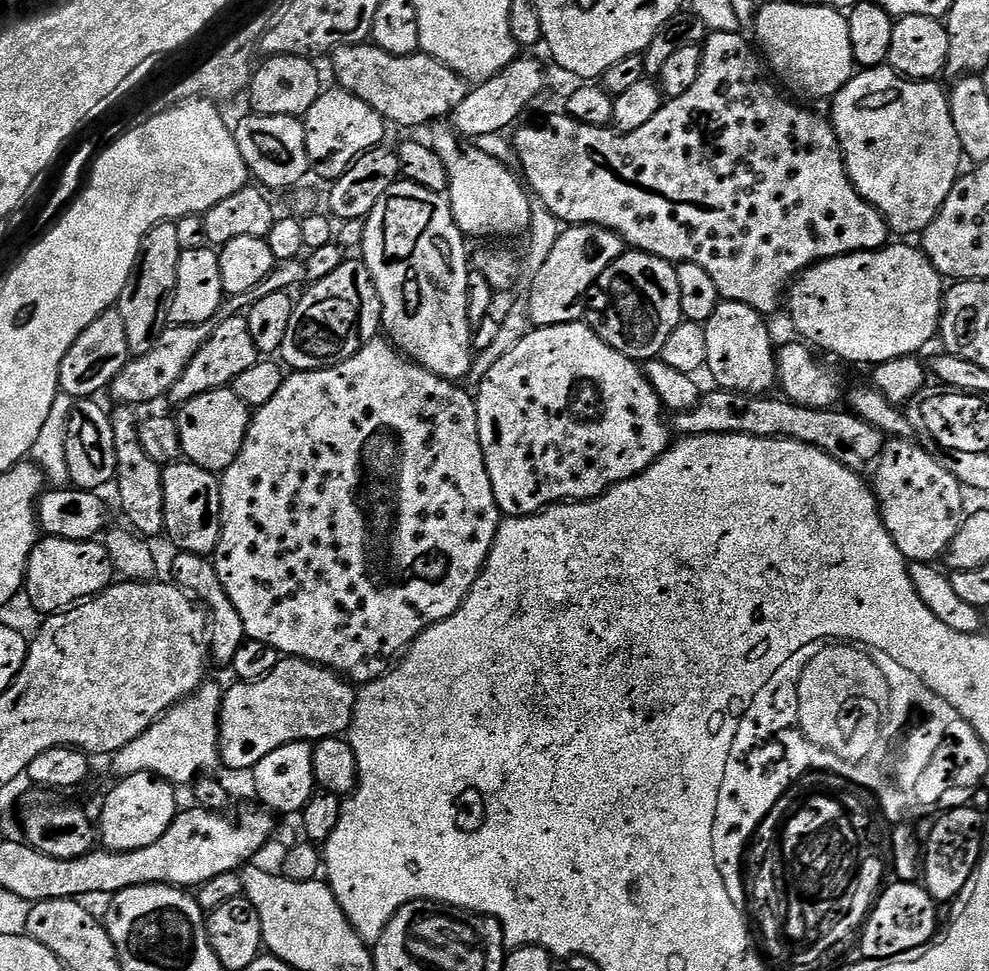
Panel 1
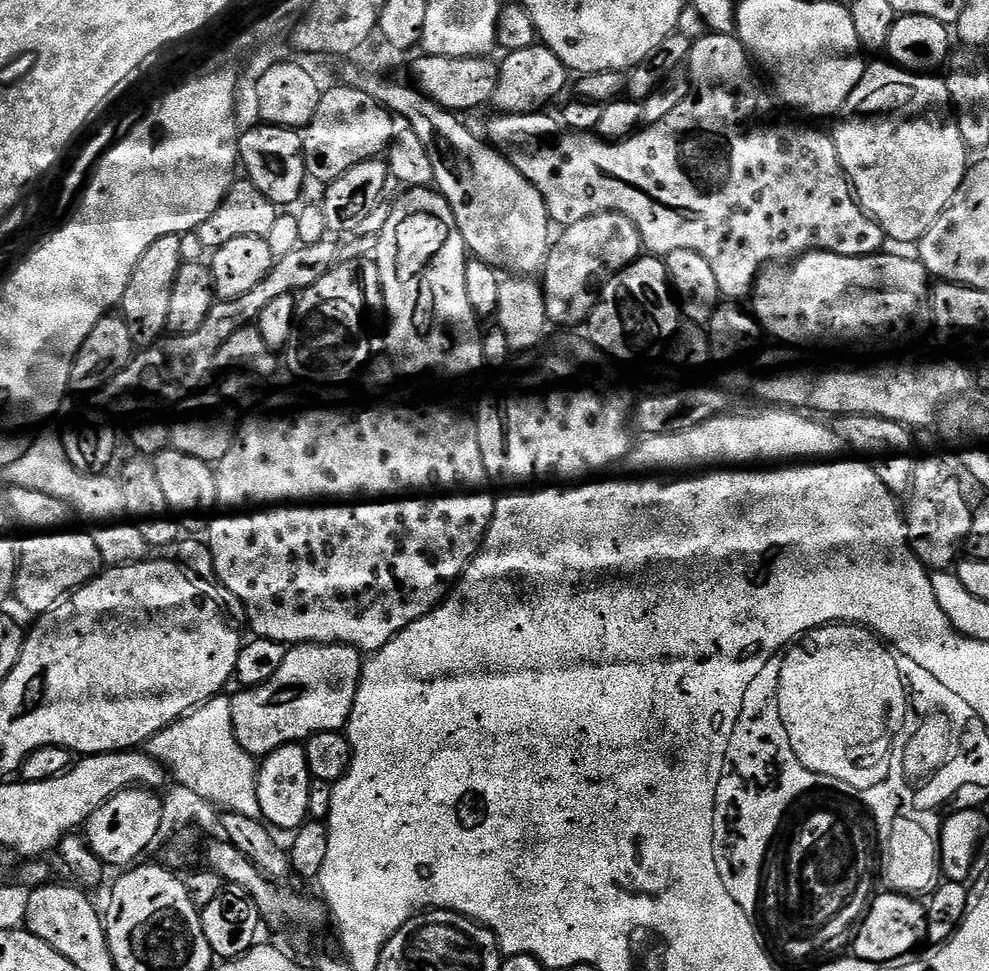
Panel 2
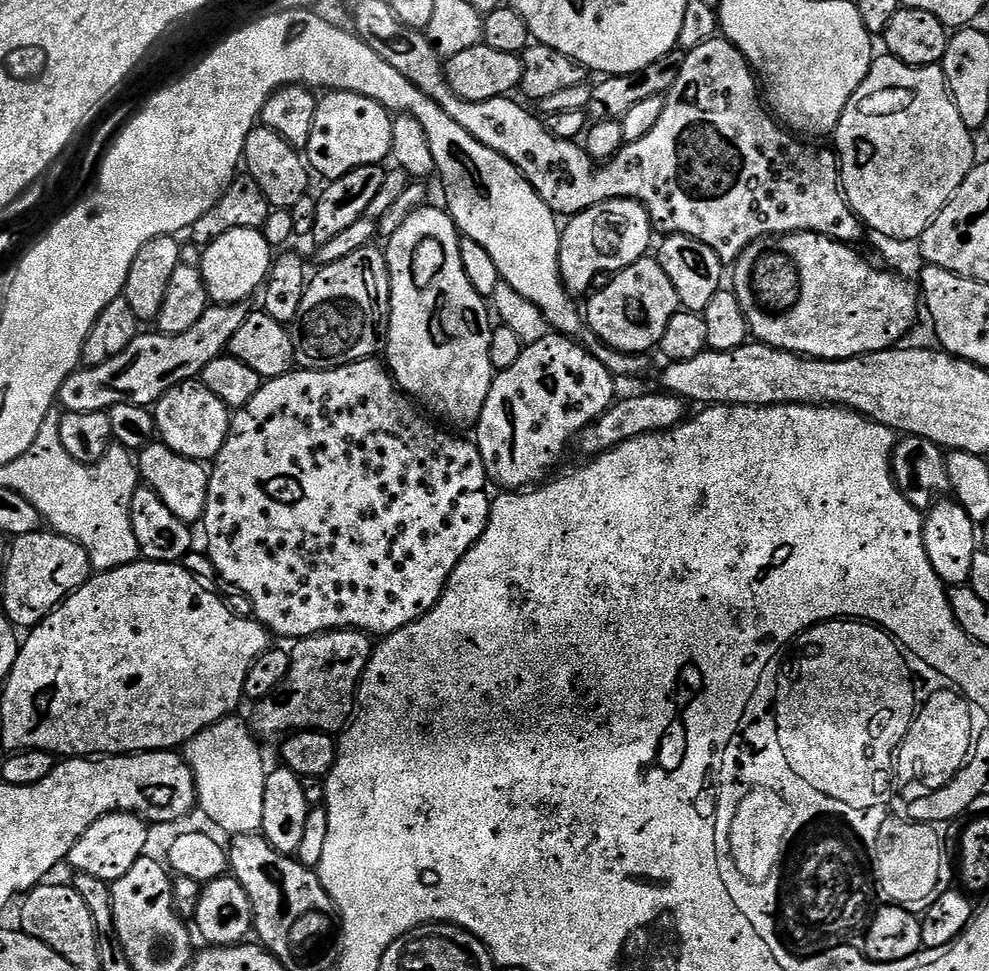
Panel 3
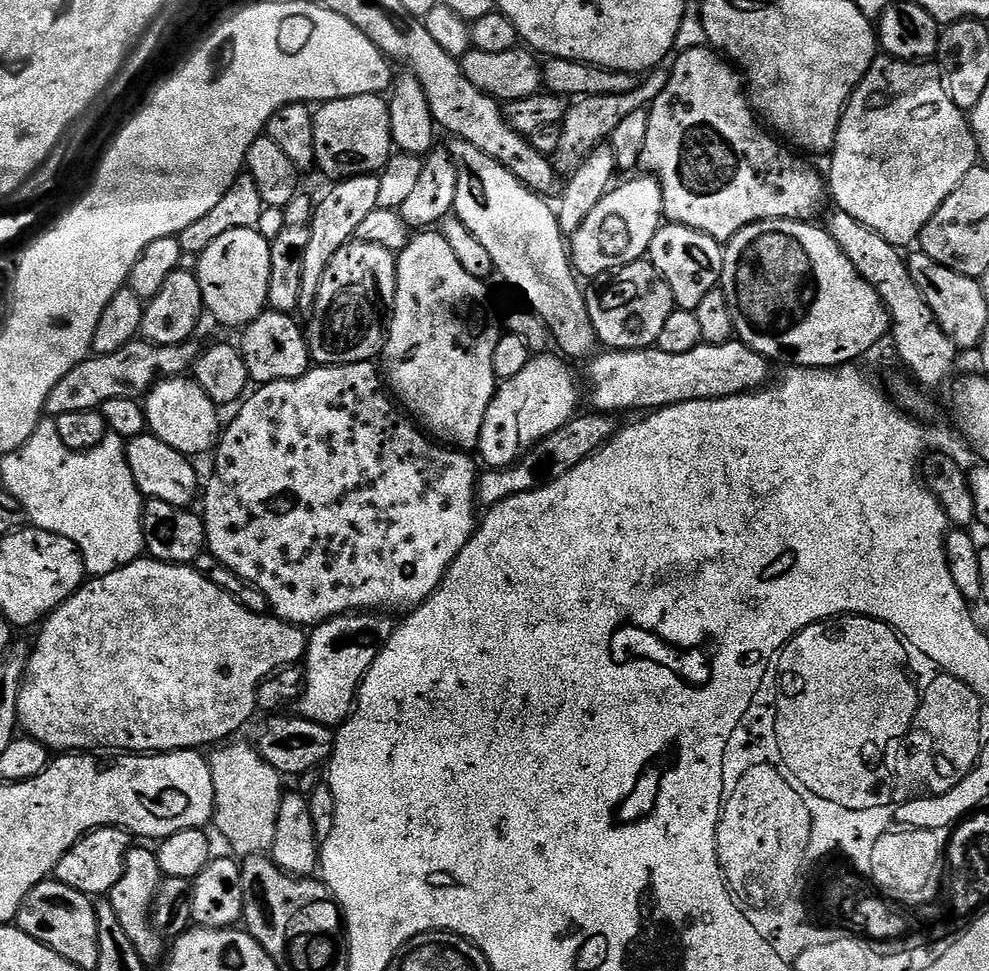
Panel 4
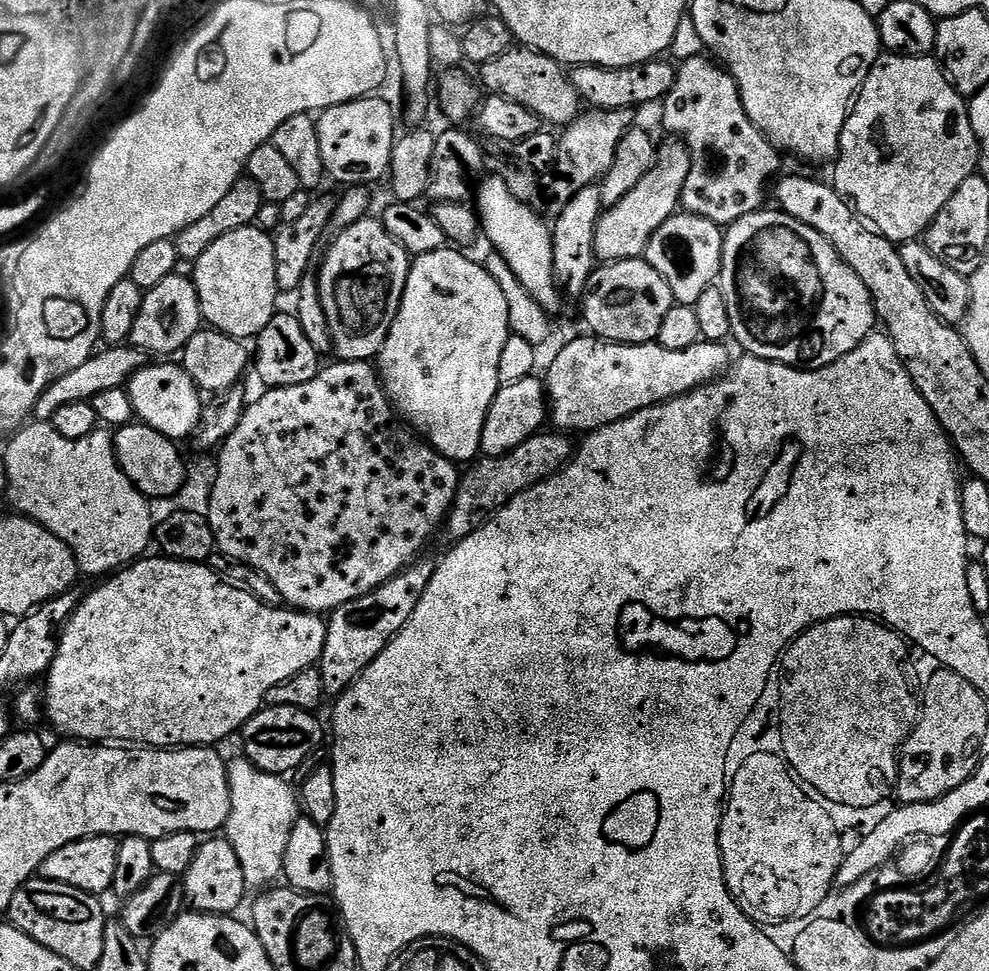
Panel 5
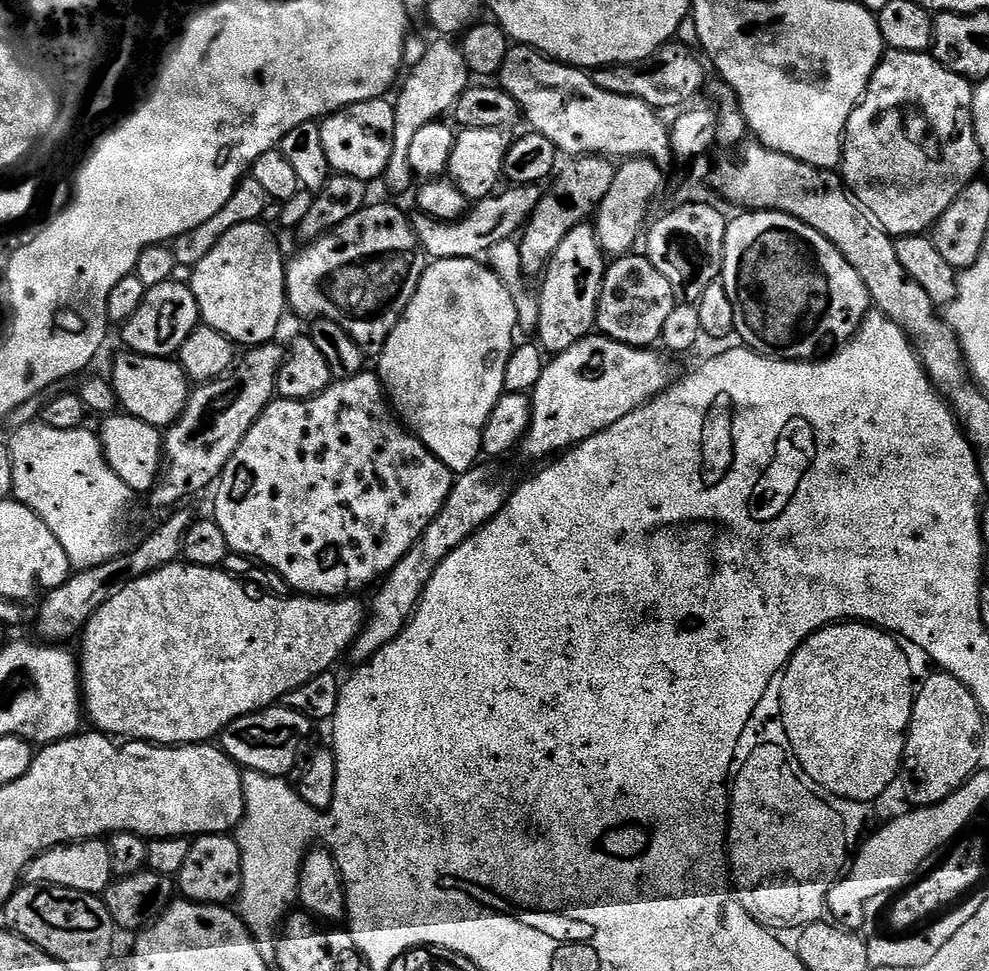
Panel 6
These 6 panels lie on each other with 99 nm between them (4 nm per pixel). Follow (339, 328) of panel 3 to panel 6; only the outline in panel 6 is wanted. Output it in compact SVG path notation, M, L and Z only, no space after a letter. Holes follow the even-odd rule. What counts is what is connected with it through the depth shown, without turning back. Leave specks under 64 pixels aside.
M369 203L361 212L346 218L332 232L305 243L296 257L287 261L284 284L288 288L287 307L300 316L334 322L365 354L379 353L388 335L400 321L406 306L418 290L418 282L426 267L426 257L414 234L409 217L392 204Z

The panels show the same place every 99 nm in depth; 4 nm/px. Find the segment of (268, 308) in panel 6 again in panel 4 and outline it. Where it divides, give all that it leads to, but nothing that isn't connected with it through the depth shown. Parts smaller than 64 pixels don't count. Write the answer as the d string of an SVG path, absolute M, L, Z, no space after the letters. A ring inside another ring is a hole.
M239 228L222 234L215 242L210 242L206 250L199 255L200 264L195 274L200 283L202 298L207 315L213 316L220 324L229 324L235 330L254 322L268 308L268 291L270 290L270 242L254 228Z

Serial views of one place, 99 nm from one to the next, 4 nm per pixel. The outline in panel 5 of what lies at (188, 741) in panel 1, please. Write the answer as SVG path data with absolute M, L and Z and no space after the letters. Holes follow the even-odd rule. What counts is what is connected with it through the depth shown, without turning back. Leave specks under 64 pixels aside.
M246 758L231 761L228 764L228 781L232 809L228 815L226 838L242 862L245 889L264 890L275 885L284 871L284 855L296 828L296 821L301 819L302 809L298 803L293 785L284 776L275 776L256 768Z

